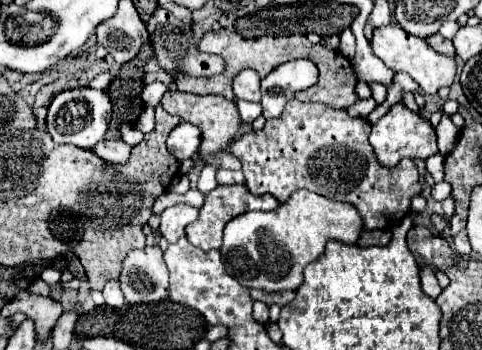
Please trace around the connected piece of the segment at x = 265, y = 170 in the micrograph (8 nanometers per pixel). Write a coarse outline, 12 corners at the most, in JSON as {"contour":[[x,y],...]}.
{"contour":[[290,100],[234,140],[252,194],[352,204],[392,230],[422,192],[416,162],[378,164],[372,126]]}

